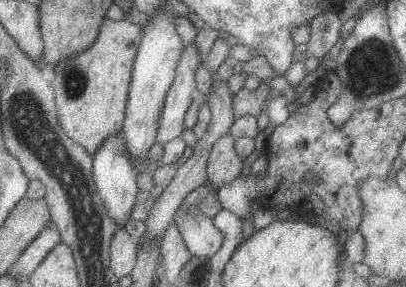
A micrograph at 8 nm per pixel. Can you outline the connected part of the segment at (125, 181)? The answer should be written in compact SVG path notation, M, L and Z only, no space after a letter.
M122 131L119 136L108 138L101 145L101 148L92 156L94 158L93 178L101 197L105 212L112 218L118 229L123 228L132 219L132 210L136 199L141 196L137 186L137 173L132 160L126 153L124 142L122 141Z

